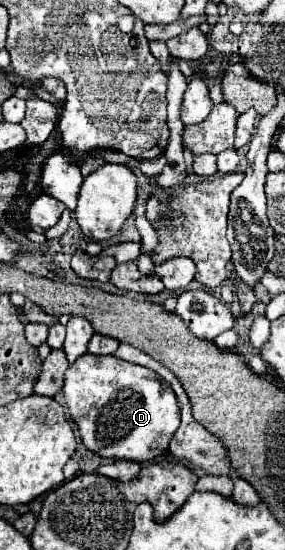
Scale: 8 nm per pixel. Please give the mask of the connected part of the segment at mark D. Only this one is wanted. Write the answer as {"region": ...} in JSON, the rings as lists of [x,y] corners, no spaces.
{"region":[[[83,354],[65,374],[63,394],[81,442],[101,458],[149,462],[161,456],[179,428],[181,410],[171,386],[153,370],[115,356]]]}

